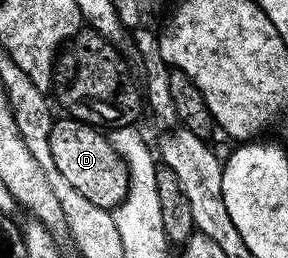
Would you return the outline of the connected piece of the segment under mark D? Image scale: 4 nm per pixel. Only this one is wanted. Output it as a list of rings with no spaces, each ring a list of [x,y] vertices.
[[[54,119],[49,139],[51,158],[55,158],[59,174],[63,174],[87,202],[95,202],[100,208],[116,208],[128,193],[128,168],[121,155],[109,145],[109,137],[100,127],[84,124],[81,120],[64,119]]]

